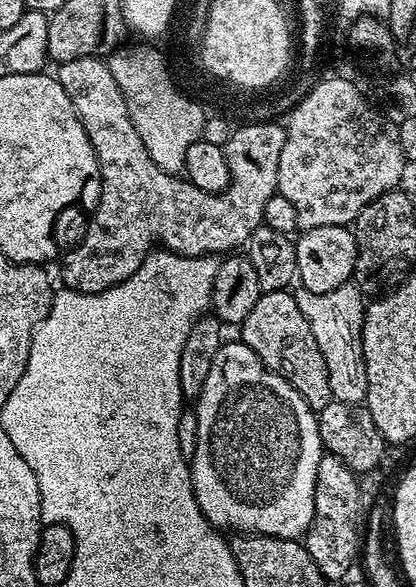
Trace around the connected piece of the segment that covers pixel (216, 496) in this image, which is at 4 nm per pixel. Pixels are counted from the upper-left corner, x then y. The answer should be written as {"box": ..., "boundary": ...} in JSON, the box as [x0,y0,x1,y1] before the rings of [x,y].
{"box":[190,340,322,539],"boundary":[[[239,340],[225,341],[220,351],[214,356],[214,362],[210,367],[209,376],[206,377],[205,387],[201,394],[195,399],[194,409],[197,414],[198,442],[192,458],[190,459],[190,469],[192,472],[192,491],[198,500],[198,508],[202,516],[212,526],[221,531],[239,532],[241,534],[265,534],[271,538],[294,538],[299,539],[308,533],[310,524],[314,520],[314,480],[318,480],[318,460],[322,453],[320,445],[320,433],[316,423],[318,414],[308,406],[308,402],[297,392],[291,384],[278,372],[266,368],[262,360],[252,349]]]}

